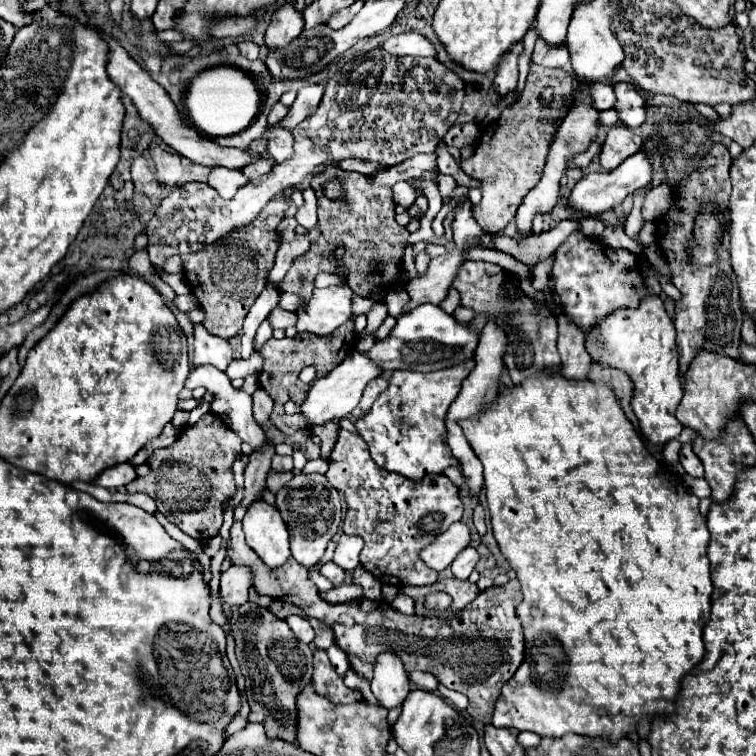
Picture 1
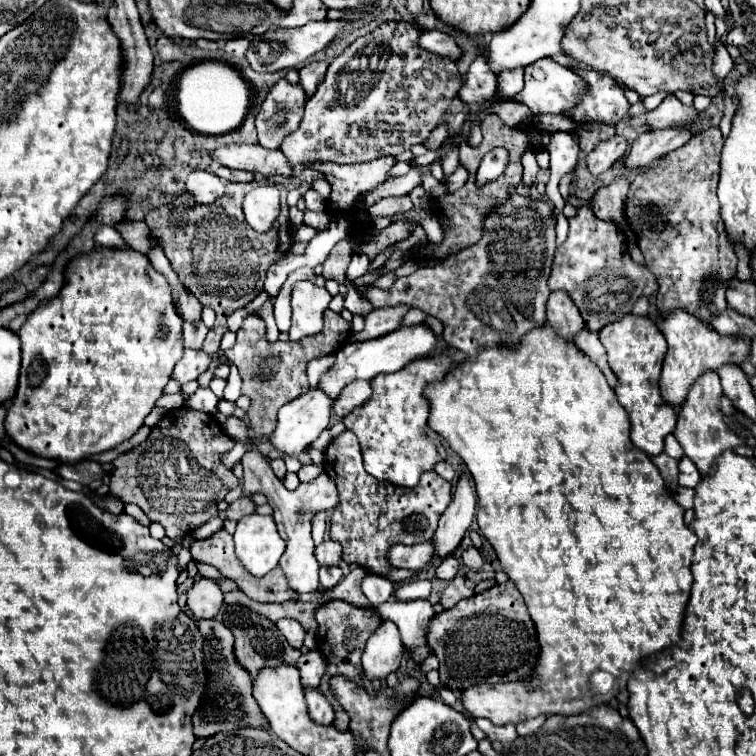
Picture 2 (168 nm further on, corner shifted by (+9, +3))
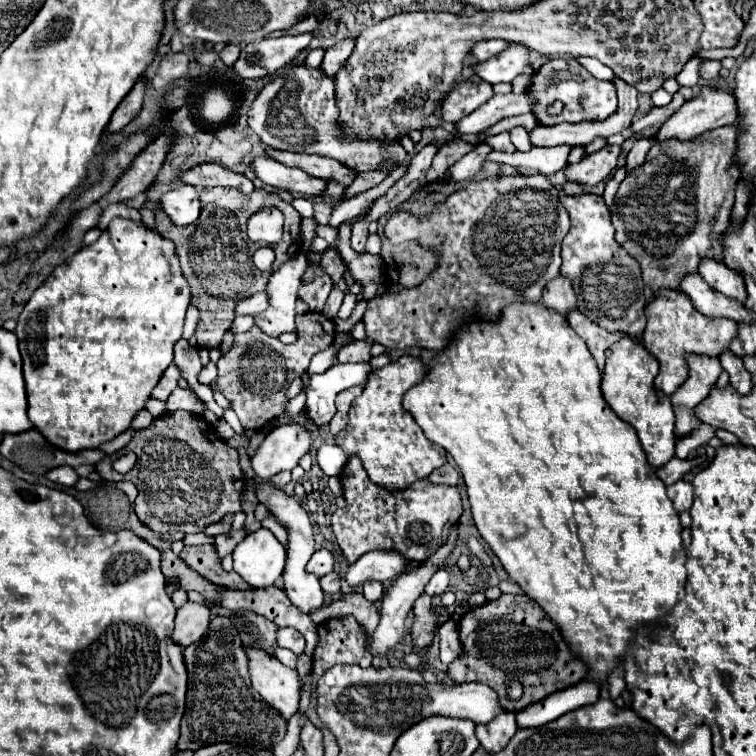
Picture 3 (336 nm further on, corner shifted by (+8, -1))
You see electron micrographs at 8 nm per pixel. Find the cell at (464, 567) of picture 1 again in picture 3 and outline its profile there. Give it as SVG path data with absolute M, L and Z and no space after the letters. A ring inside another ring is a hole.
M439 570L433 574L429 584L425 586L425 592L429 596L441 596L449 588L449 580L451 580L451 574L447 570Z

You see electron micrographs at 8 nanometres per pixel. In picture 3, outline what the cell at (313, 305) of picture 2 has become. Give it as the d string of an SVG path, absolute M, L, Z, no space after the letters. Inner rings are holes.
M297 254L289 264L283 264L279 270L275 270L269 278L267 292L269 292L269 308L255 316L255 324L271 334L277 336L281 332L293 332L295 330L295 304L299 298L301 277L307 268L307 256Z

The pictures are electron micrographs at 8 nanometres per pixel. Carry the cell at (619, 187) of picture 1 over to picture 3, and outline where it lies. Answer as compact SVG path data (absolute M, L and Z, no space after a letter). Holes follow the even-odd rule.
M703 86L701 94L697 98L689 100L687 104L683 104L673 116L669 116L661 124L661 128L655 132L653 140L655 142L665 142L665 140L689 142L689 140L693 140L695 136L699 136L703 132L709 132L709 130L733 124L735 120L737 120L737 106L733 104L733 94L727 94L723 90L715 90L715 88L709 88L709 86Z

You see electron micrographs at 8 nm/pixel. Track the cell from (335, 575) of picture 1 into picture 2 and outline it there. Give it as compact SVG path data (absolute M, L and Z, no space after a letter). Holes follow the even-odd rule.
M320 566L320 584L324 590L334 588L342 578L342 570L338 566Z

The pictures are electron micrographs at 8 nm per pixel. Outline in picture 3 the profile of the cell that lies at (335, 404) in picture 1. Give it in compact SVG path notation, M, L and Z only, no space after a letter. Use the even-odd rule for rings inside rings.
M301 424L275 426L251 458L255 476L269 480L273 474L293 470L313 446L313 430Z

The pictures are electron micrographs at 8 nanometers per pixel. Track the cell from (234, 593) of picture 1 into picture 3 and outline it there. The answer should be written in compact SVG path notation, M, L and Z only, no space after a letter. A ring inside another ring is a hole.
M185 602L177 610L173 640L177 640L183 648L197 642L205 634L209 620L211 620L211 608L207 604Z

